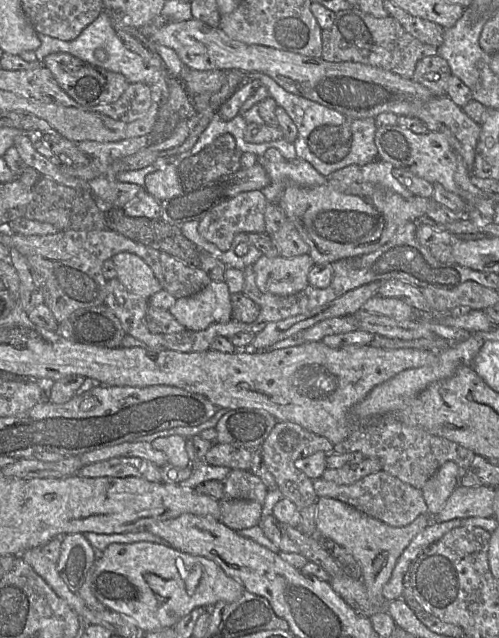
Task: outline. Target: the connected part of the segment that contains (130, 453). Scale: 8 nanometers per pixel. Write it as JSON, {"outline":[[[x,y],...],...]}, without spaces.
{"outline":[[[148,442],[122,443],[79,455],[84,466],[121,457],[142,458],[155,463],[159,467],[168,464],[166,455]]]}

